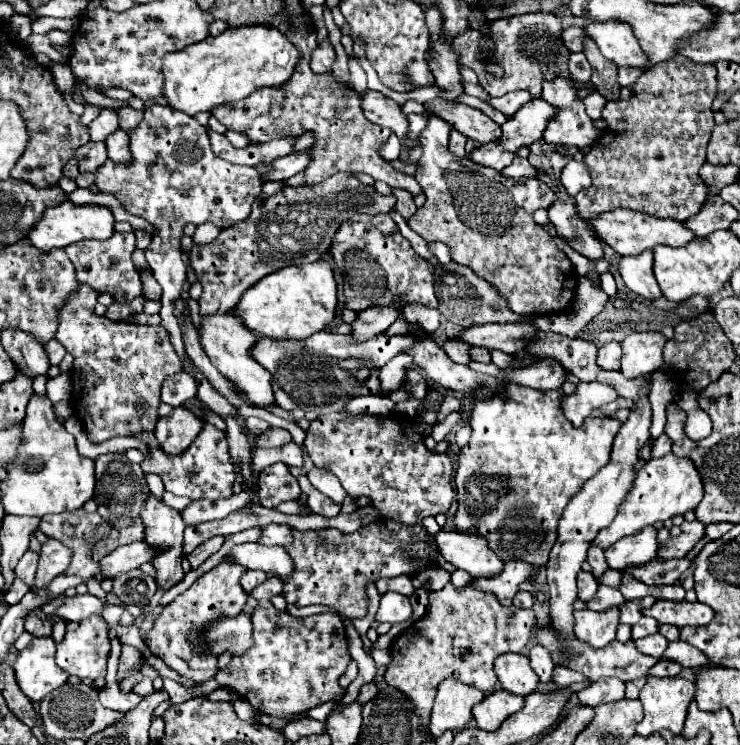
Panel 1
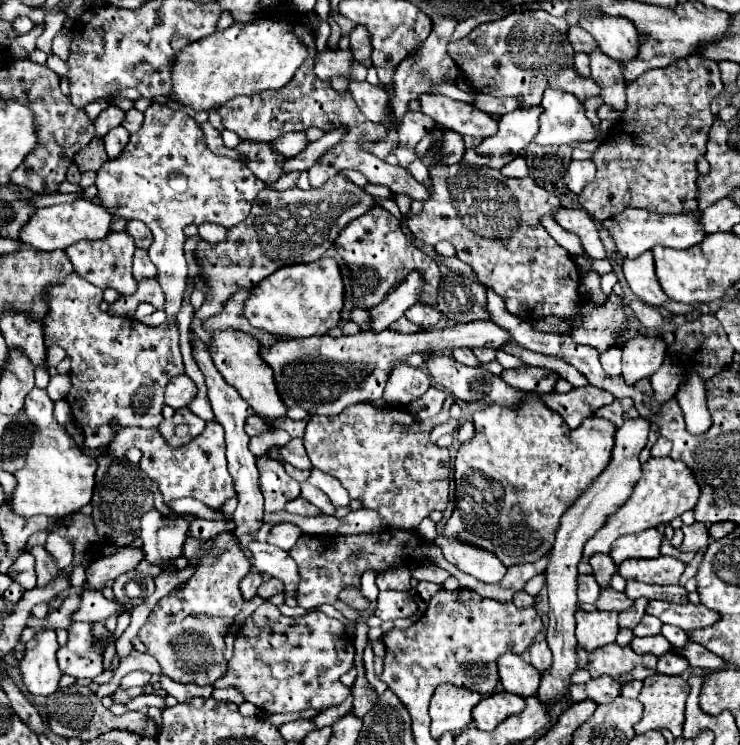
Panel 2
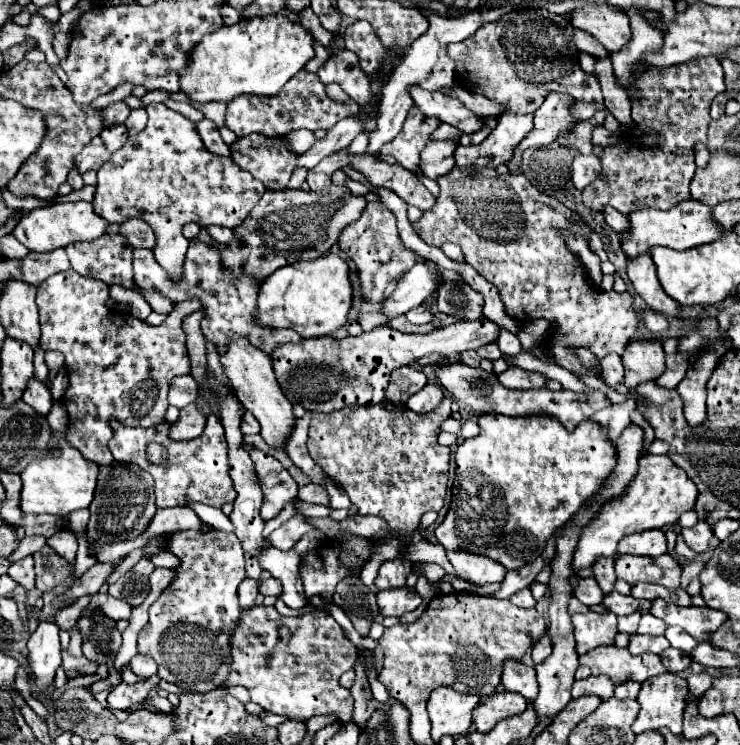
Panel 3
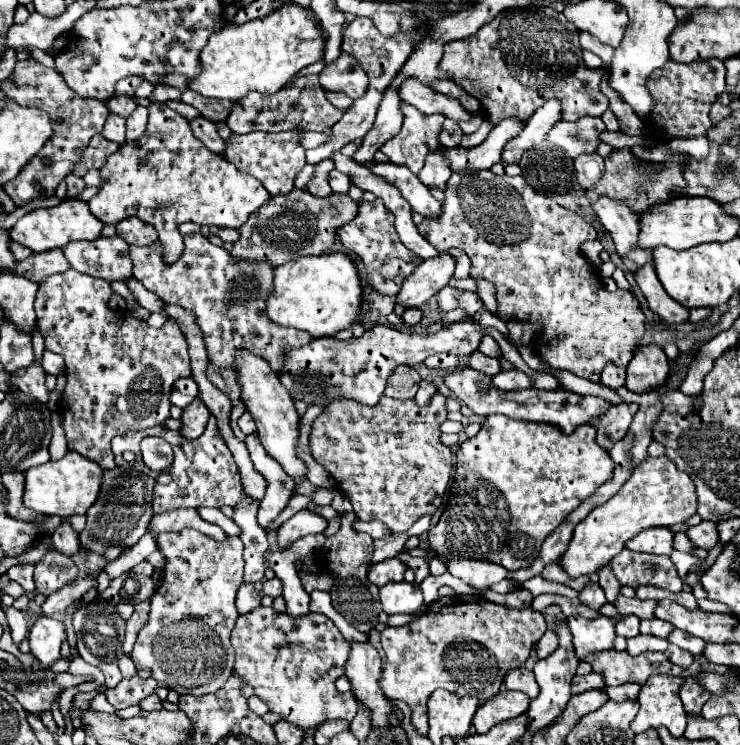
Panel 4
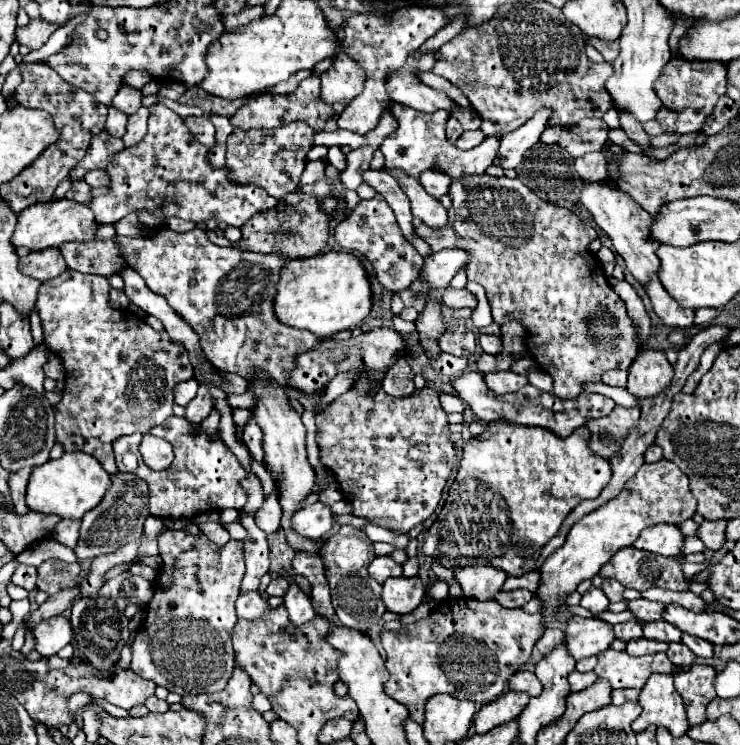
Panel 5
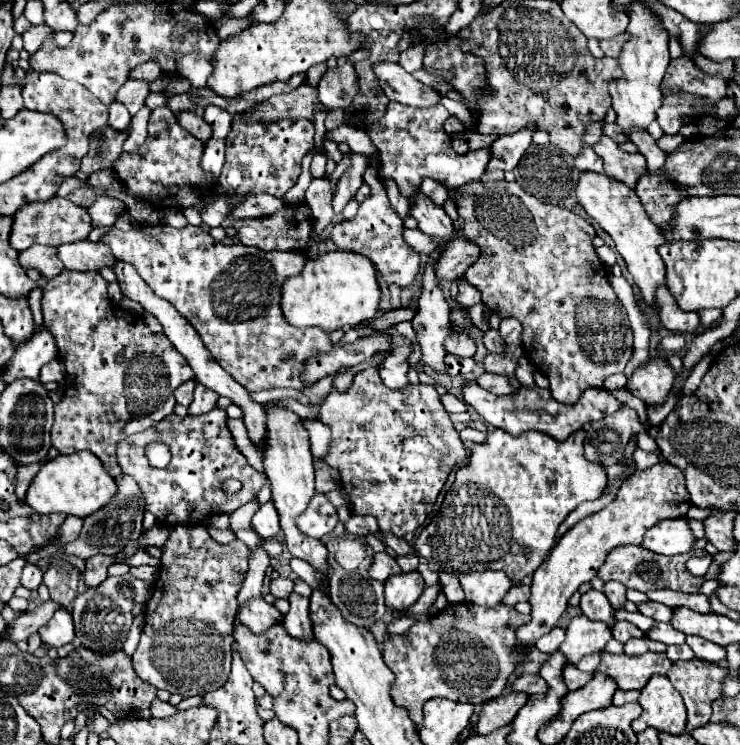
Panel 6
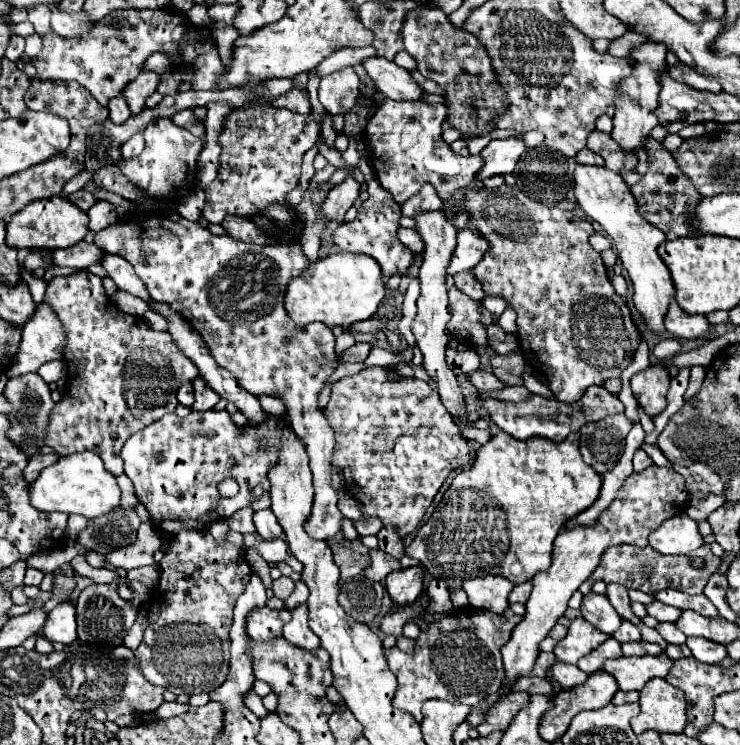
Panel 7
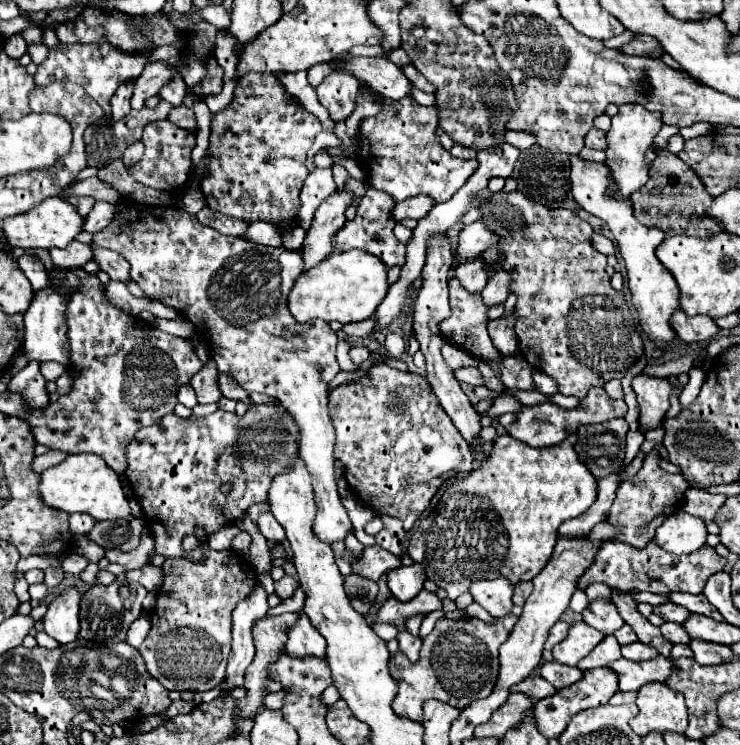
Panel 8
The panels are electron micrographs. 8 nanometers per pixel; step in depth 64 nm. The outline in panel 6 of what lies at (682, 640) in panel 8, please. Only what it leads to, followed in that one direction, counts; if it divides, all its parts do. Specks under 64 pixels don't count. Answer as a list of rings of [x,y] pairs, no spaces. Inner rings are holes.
[[[654,622],[652,628],[646,632],[646,636],[650,640],[656,642],[664,642],[664,644],[684,644],[684,634],[676,628],[672,628],[672,624],[664,624],[664,622]]]

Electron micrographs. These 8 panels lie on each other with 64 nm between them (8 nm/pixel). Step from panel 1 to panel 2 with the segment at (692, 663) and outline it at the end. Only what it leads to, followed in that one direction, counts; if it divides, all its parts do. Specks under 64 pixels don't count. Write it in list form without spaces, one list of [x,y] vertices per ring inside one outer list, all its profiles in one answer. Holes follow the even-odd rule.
[[[686,644],[684,648],[670,648],[672,652],[684,656],[688,660],[688,664],[692,668],[702,668],[702,670],[718,670],[718,668],[724,668],[724,660],[720,660],[716,654],[708,652],[706,648],[700,648],[698,644]]]

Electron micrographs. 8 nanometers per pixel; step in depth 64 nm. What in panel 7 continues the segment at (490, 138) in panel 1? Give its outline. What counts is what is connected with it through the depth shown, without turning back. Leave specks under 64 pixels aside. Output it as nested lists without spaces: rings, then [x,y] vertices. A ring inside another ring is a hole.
[[[374,56],[374,58],[364,60],[362,66],[366,68],[368,76],[374,80],[378,90],[390,100],[420,102],[426,96],[426,90],[414,82],[410,72],[400,68],[392,60],[384,60],[384,58]]]

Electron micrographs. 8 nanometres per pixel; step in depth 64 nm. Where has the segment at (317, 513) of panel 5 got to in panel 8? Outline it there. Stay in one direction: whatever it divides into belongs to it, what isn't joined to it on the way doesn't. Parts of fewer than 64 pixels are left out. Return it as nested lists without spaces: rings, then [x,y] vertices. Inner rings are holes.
[[[136,202],[134,205],[128,204],[128,207],[120,210],[122,214],[118,214],[120,226],[134,228],[124,228],[128,235],[118,227],[117,221],[113,221],[104,230],[93,235],[92,243],[122,254],[132,266],[132,280],[140,286],[146,298],[158,300],[178,310],[186,320],[194,324],[198,334],[208,342],[212,360],[216,362],[216,368],[220,372],[228,372],[228,376],[232,376],[246,392],[264,392],[280,400],[280,404],[294,418],[300,430],[300,456],[306,460],[312,476],[312,486],[316,494],[316,518],[312,532],[318,540],[328,544],[344,540],[352,524],[336,490],[334,428],[328,420],[328,382],[340,372],[336,362],[338,338],[324,320],[310,320],[308,324],[298,324],[296,320],[292,320],[286,302],[286,294],[290,292],[296,278],[304,272],[302,250],[288,250],[284,246],[272,248],[254,244],[244,238],[224,236],[210,226],[202,226],[196,216],[186,214],[180,207],[155,206],[155,210],[148,207],[148,211],[137,207]]]

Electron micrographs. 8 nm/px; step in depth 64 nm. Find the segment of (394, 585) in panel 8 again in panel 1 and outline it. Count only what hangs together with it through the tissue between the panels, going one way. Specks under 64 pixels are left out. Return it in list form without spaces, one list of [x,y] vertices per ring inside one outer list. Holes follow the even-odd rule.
[[[388,592],[380,600],[380,608],[374,616],[376,622],[388,622],[388,624],[400,624],[412,618],[412,606],[410,598],[400,596],[398,592]]]

